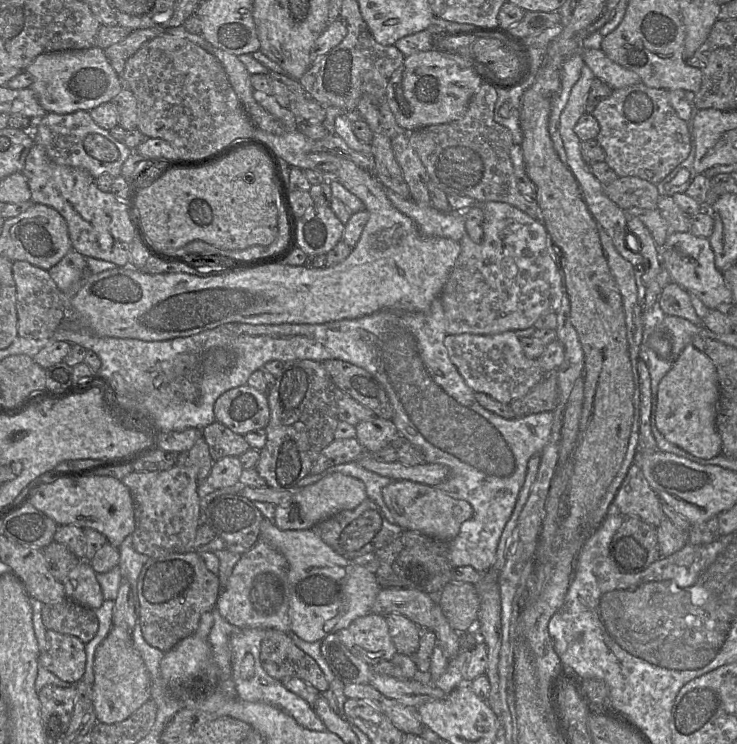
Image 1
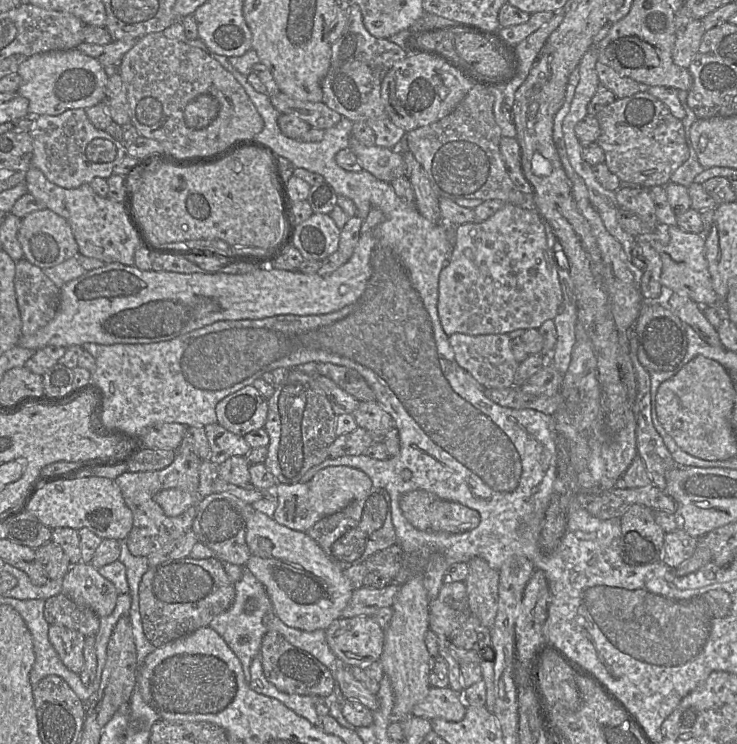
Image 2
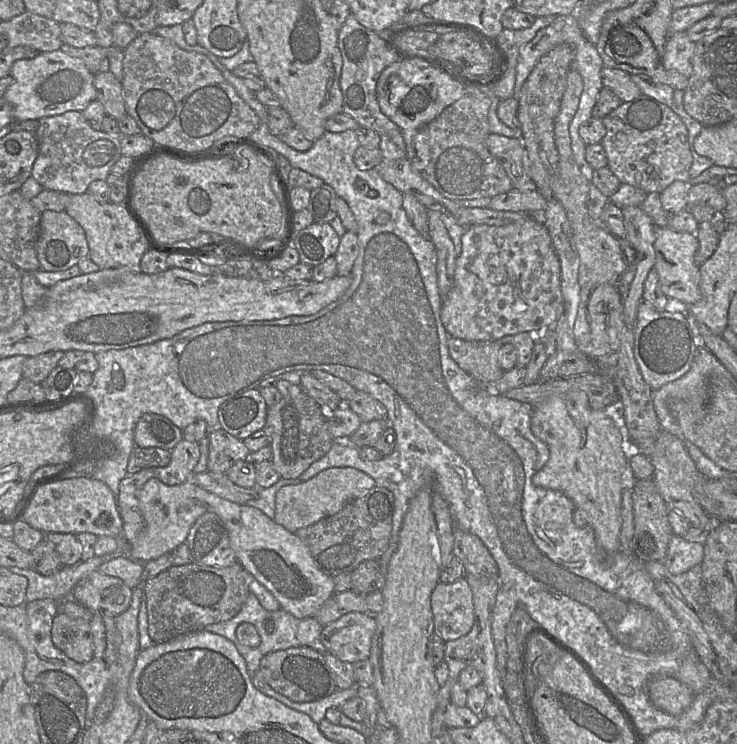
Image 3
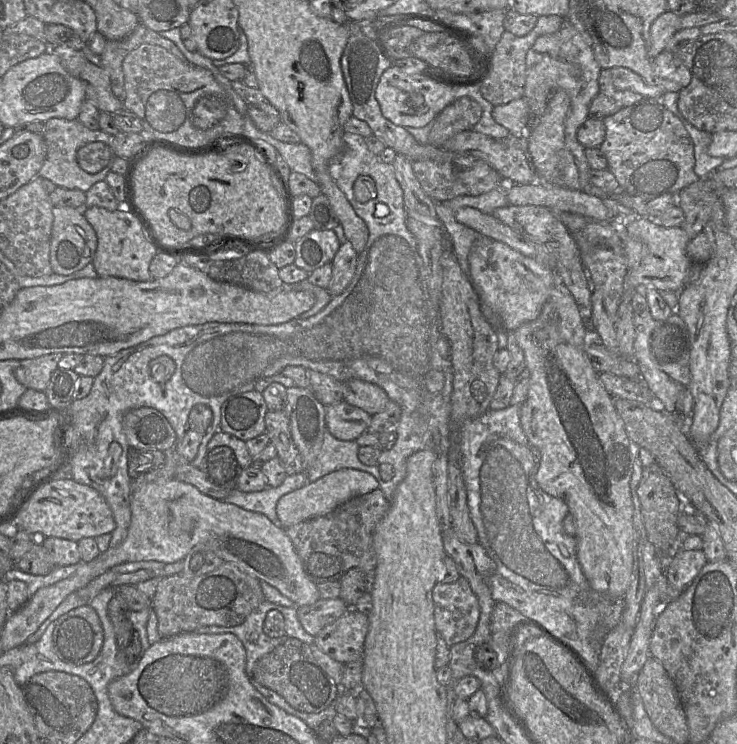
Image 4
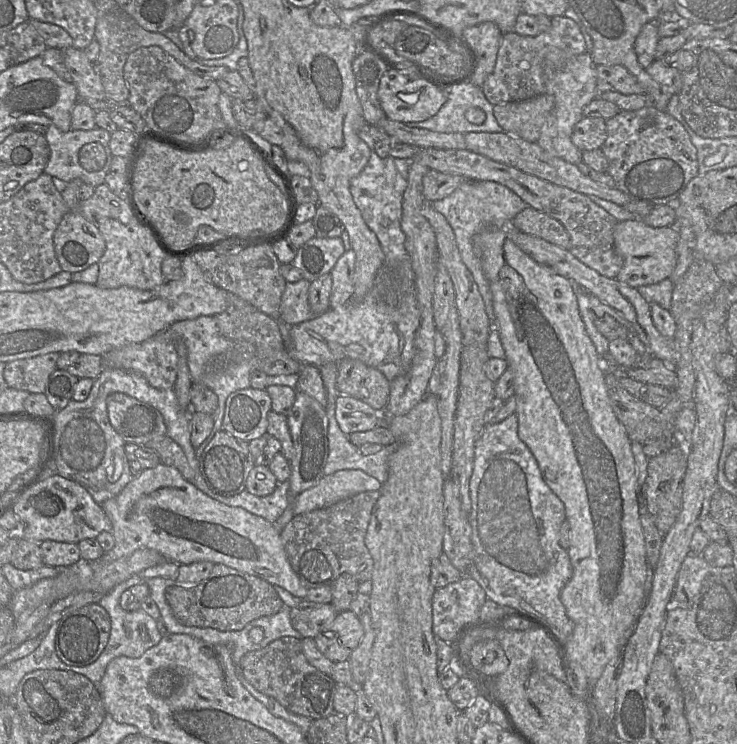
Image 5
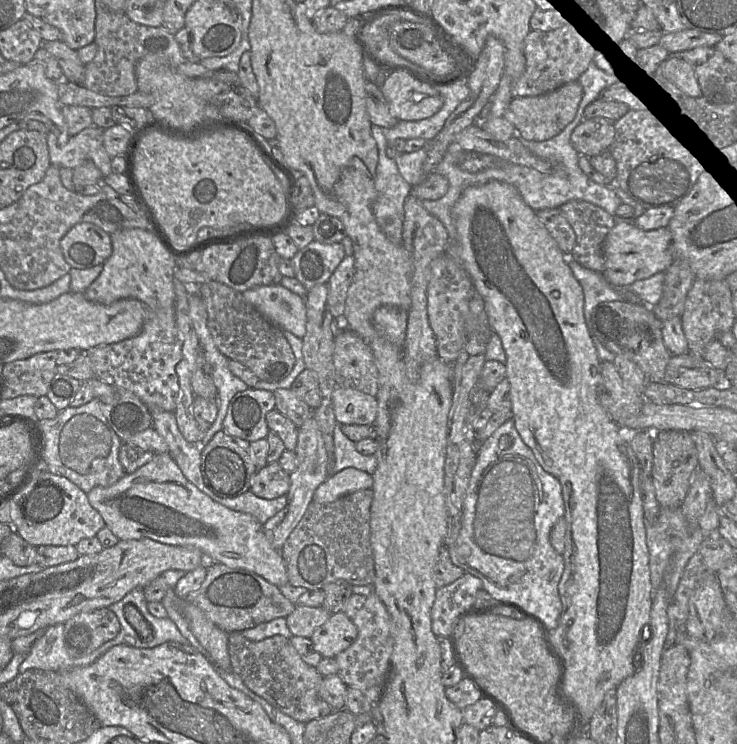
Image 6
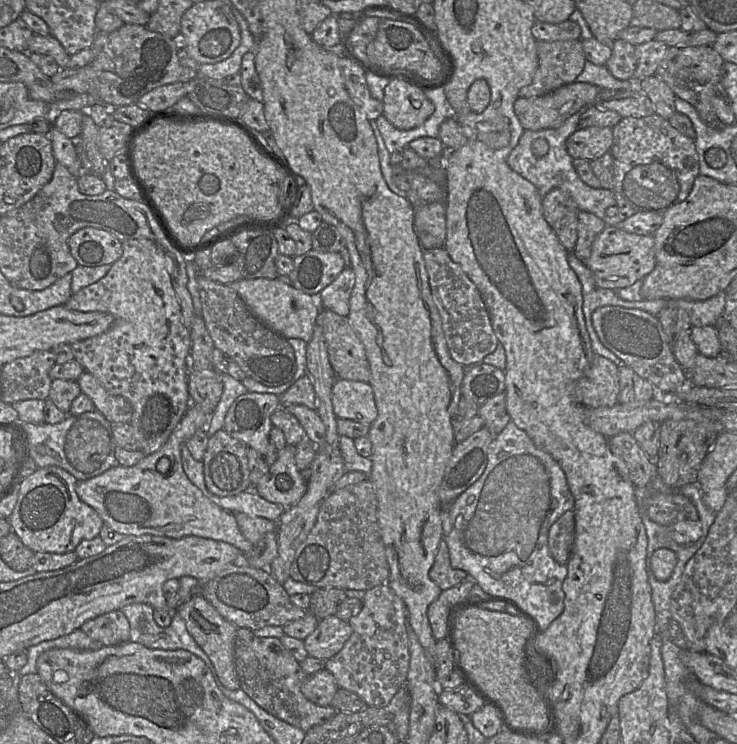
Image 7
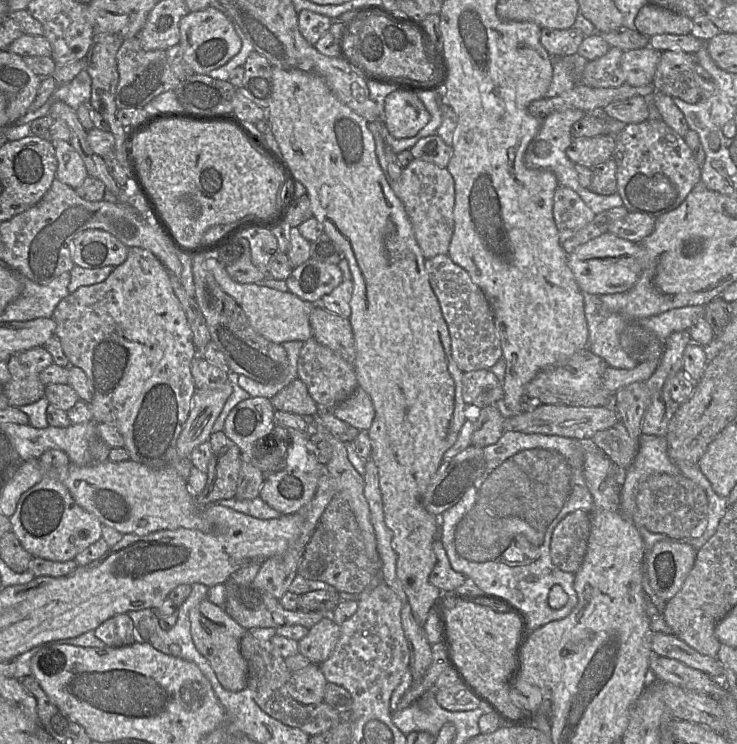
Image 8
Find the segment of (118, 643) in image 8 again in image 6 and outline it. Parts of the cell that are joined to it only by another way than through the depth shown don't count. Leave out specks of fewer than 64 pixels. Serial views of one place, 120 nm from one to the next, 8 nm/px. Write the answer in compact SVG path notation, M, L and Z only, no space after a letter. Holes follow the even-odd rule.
M107 608L79 613L64 623L64 643L71 655L88 655L120 631L117 616Z

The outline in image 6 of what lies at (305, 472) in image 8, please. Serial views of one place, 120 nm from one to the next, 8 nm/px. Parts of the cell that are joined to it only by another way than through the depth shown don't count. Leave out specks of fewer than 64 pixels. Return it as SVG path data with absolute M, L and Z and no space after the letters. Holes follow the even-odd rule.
M278 461L259 469L251 478L250 490L259 498L272 500L287 495L290 489L290 475Z

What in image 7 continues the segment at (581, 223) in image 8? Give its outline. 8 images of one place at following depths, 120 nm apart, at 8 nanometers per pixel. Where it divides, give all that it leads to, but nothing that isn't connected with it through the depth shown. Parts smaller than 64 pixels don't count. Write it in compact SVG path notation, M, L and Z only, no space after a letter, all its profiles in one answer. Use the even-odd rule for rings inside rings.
M554 189L542 199L543 216L559 241L568 252L573 252L577 243L579 209L564 191Z

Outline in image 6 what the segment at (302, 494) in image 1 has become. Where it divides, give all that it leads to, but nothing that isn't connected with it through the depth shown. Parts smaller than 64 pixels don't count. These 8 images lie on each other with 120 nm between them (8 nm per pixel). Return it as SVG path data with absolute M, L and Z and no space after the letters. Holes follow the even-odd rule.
M345 468L330 475L315 491L313 502L331 503L348 495L364 489L372 489L372 475L357 468Z

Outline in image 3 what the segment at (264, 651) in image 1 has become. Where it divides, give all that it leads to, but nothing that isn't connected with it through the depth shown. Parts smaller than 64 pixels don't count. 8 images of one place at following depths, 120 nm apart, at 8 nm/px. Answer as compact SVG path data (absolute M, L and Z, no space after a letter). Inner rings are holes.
M307 646L290 647L266 654L260 661L259 671L271 688L293 702L316 701L337 689L323 654Z

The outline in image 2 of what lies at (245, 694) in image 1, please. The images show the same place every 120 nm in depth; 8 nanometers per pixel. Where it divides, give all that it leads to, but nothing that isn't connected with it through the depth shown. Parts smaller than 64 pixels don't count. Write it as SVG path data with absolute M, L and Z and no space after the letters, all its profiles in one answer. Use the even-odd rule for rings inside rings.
M251 678L249 685L255 692L279 700L285 706L293 710L296 714L306 718L312 725L316 726L318 719L318 714L315 708L316 699L322 697L288 694L278 690L267 679L262 680L262 683L264 686L263 688L260 688L257 682Z

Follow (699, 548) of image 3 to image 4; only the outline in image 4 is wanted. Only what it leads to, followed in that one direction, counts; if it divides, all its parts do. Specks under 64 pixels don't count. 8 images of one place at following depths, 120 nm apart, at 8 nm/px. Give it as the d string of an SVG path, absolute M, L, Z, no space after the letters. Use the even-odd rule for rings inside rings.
M681 548L668 562L666 578L670 585L684 591L707 563L703 550L685 550Z

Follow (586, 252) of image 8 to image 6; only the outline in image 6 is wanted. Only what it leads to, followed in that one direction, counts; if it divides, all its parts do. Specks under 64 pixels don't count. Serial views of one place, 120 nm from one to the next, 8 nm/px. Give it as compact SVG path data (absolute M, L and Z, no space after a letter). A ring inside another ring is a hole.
M615 224L603 243L605 268L602 272L606 281L616 288L627 288L637 280L664 272L674 259L672 235L667 227L644 231L634 224Z

